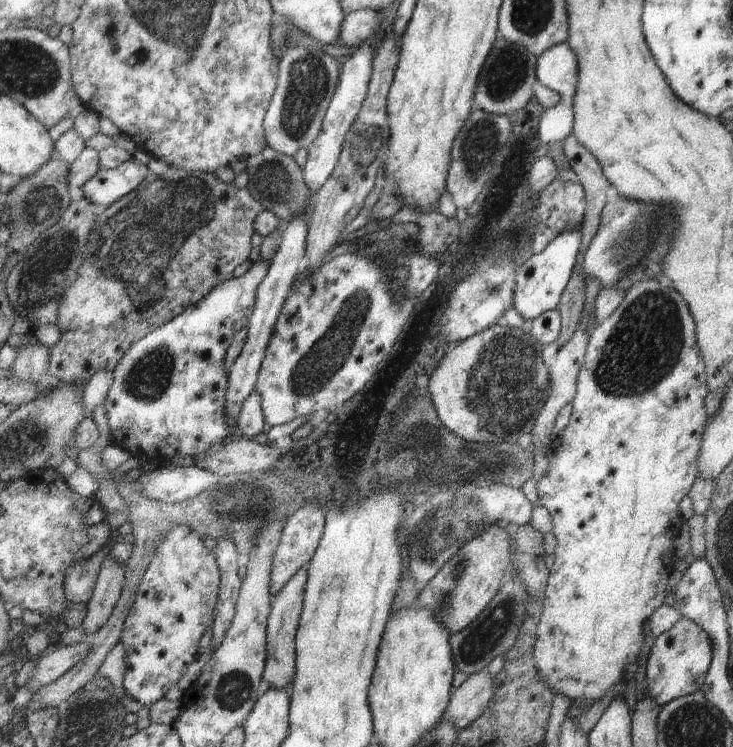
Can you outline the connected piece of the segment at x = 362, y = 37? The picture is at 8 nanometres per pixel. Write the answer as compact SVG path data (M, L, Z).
M360 10L347 13L341 24L341 40L337 44L359 47L369 36L381 35L379 28L383 24L383 14L376 10Z

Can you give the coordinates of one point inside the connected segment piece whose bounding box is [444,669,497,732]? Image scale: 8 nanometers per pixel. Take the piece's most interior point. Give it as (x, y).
(468, 703)

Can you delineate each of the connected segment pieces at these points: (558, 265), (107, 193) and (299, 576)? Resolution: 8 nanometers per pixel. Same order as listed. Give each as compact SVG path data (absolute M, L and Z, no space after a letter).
M577 226L573 230L561 232L555 240L552 240L543 251L523 263L518 267L516 276L516 293L514 298L514 308L521 314L523 319L535 320L541 314L553 311L559 306L561 296L571 280L573 268L577 264L577 256L581 250L582 226Z
M133 158L112 170L101 169L81 188L83 196L104 209L137 190L145 179L150 178L149 168Z
M305 565L281 590L272 601L272 613L268 620L268 661L264 672L268 689L288 690L296 677L296 638L300 620L304 613L304 594L308 585L308 565Z

